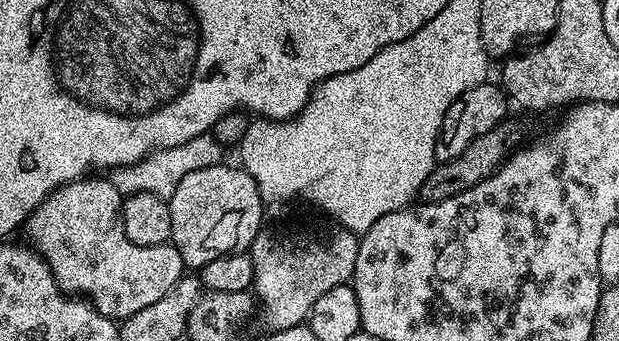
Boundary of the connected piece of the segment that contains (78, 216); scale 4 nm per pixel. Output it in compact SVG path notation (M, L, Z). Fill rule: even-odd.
M89 175L55 189L28 216L22 226L22 233L28 236L27 244L50 267L60 290L87 299L99 313L119 323L134 315L134 311L142 311L142 307L150 307L150 303L162 299L162 295L166 295L166 291L170 291L170 287L174 287L174 283L185 276L186 266L182 255L178 255L178 251L170 243L158 247L138 247L130 243L130 239L126 239L126 231L120 218L122 195L111 179L104 178L103 181L100 177L103 176Z

